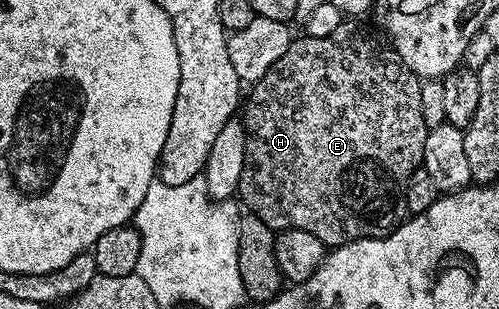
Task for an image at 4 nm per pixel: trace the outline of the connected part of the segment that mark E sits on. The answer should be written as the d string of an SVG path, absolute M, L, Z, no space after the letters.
M295 37L291 41L288 52L284 52L284 56L276 60L276 64L267 72L264 82L286 82L286 90L298 90L298 98L302 98L302 160L298 164L258 164L252 160L252 154L246 154L244 168L240 172L238 181L237 197L242 197L242 202L246 205L245 209L255 214L271 230L281 232L292 229L312 232L312 236L319 238L328 248L344 246L348 242L355 242L361 238L385 238L387 234L397 230L403 222L407 221L406 190L410 186L415 171L423 165L422 153L428 131L424 124L424 108L420 108L422 82L418 75L406 69L401 61L389 62L384 55L365 50L358 38L301 37Z

